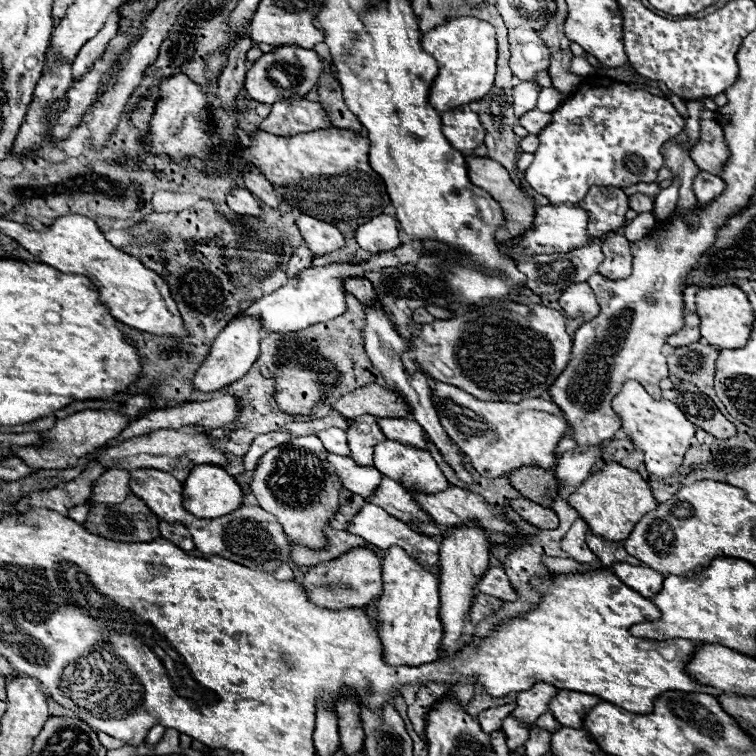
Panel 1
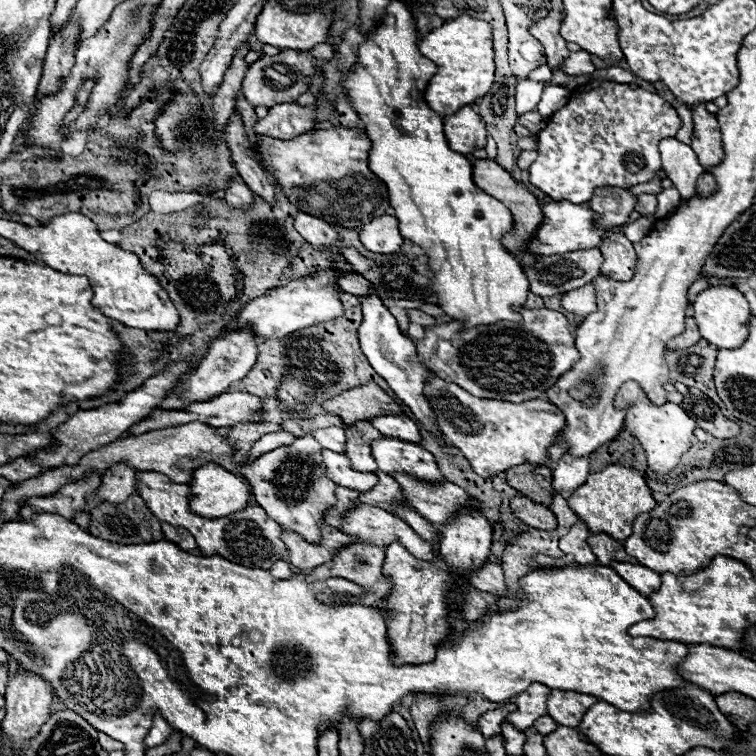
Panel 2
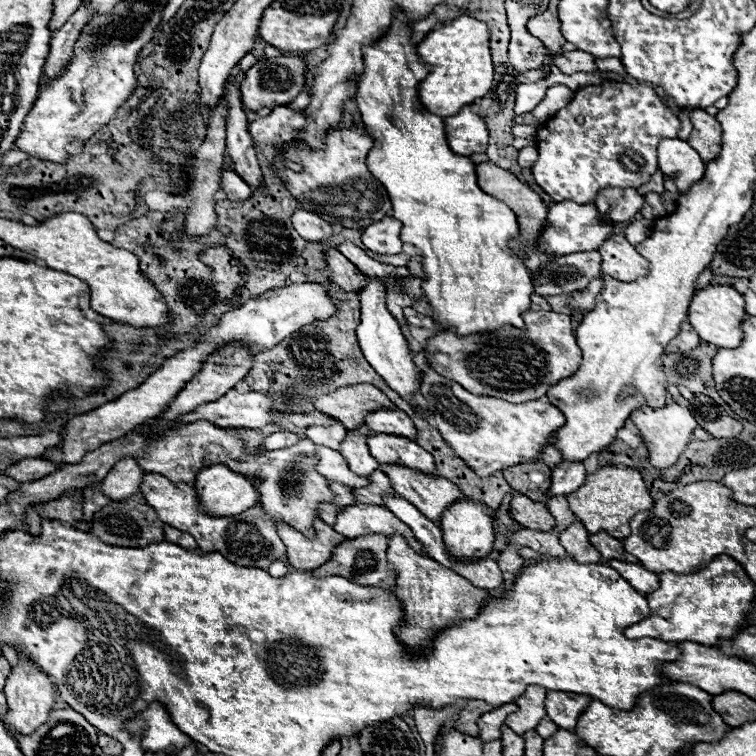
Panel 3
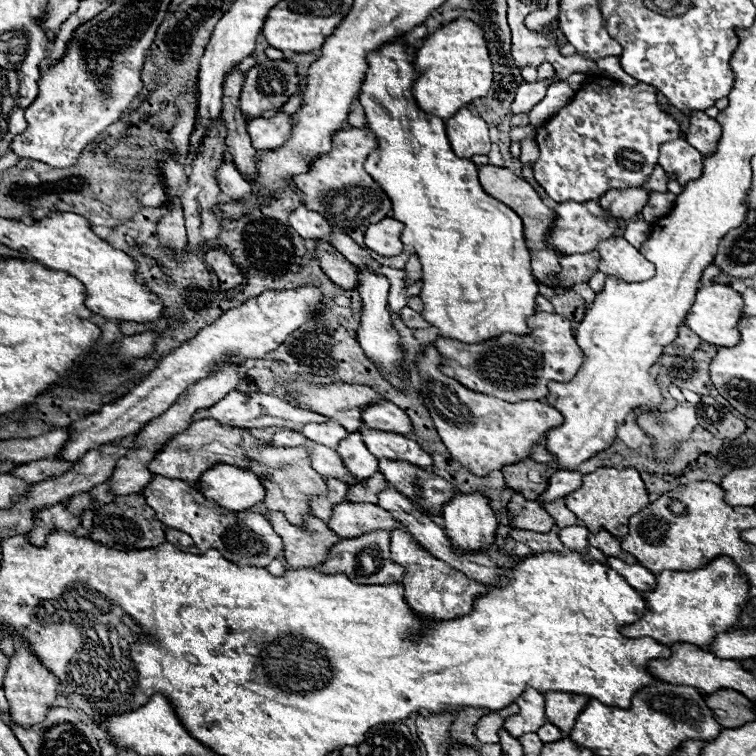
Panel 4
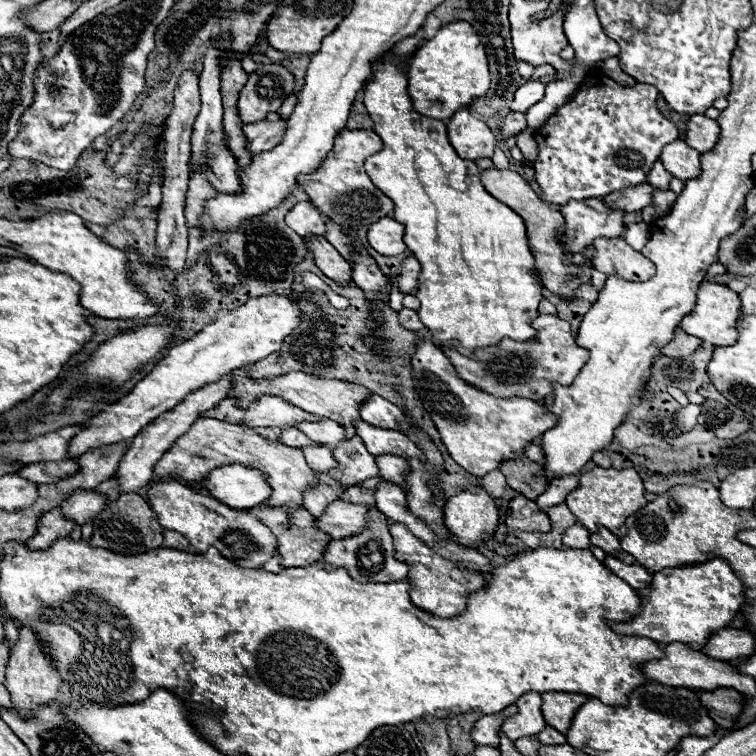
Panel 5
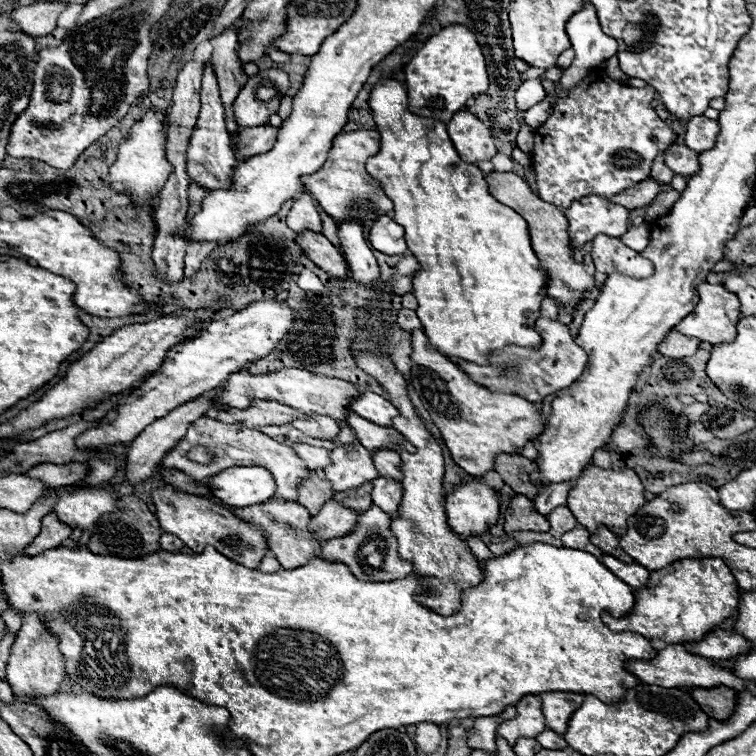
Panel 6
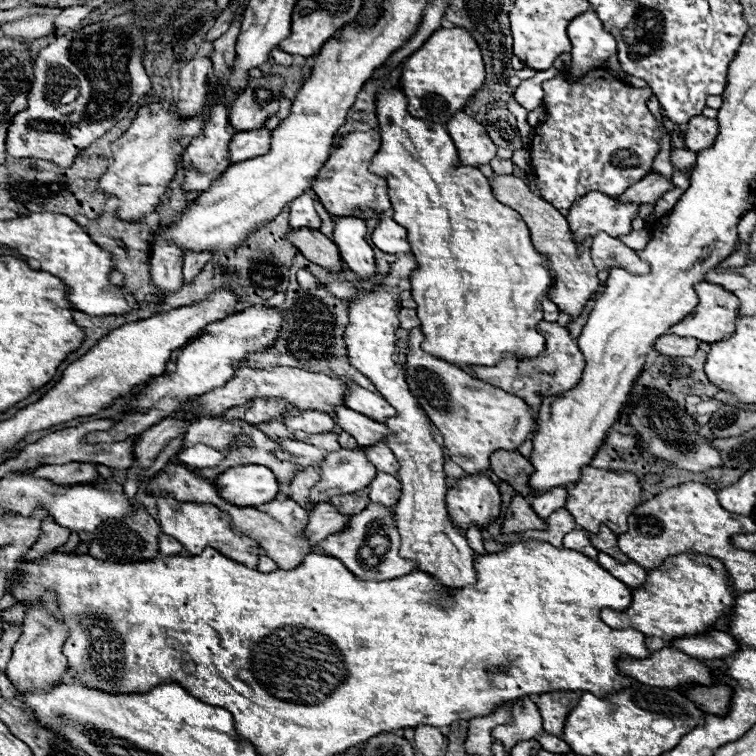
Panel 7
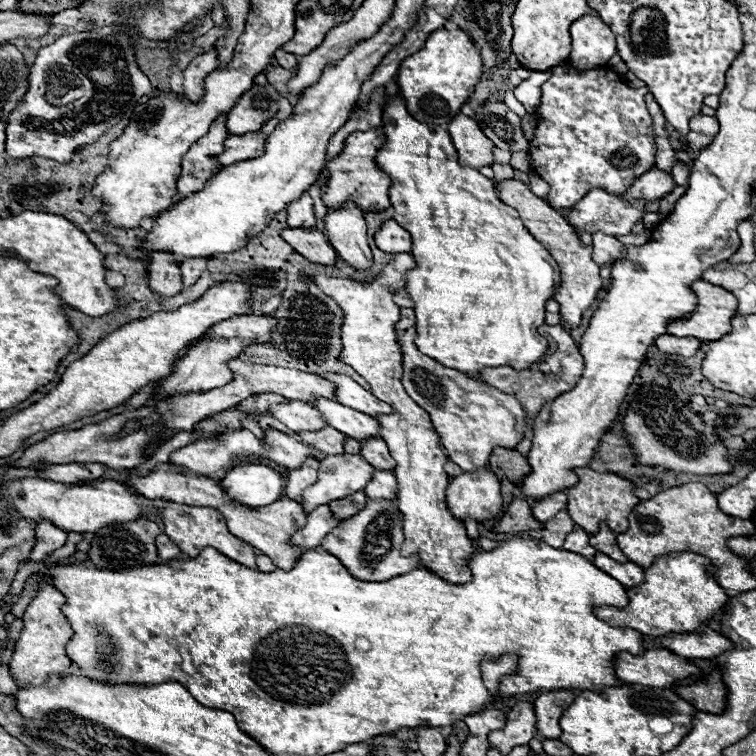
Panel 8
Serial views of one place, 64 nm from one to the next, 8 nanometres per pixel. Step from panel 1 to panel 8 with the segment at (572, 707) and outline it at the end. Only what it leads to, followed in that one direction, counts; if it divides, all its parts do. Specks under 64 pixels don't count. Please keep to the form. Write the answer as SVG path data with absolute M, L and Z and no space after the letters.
M548 692L540 694L538 700L534 702L534 712L536 712L536 728L540 738L556 740L560 738L560 716L562 712L574 702L572 692Z

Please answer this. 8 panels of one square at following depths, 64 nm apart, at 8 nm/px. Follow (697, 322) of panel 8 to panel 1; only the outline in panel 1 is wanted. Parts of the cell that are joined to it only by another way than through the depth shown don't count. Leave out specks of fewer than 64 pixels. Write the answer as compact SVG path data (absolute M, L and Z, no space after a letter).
M718 286L718 288L702 288L696 294L696 314L700 316L700 332L702 338L708 340L716 348L742 348L748 342L752 332L754 312L746 298L746 294L738 286Z

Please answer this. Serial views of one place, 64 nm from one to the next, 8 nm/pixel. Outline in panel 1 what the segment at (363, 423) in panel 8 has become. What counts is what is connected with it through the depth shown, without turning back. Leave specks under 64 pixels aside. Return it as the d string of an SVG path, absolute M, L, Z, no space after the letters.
M384 440L374 446L374 466L388 478L412 486L418 492L434 494L448 488L448 480L428 450Z

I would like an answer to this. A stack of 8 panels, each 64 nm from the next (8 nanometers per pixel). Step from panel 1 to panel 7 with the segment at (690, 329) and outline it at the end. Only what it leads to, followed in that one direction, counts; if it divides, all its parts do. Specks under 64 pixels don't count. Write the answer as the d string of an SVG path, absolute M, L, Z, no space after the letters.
M664 334L656 340L656 350L666 356L694 356L698 350L696 338L680 338L674 334Z

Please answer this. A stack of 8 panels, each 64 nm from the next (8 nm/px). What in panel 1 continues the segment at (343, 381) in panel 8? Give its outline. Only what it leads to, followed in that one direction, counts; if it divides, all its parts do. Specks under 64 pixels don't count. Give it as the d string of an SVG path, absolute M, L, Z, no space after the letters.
M378 418L380 430L386 434L388 440L398 440L408 446L426 448L426 434L416 420L410 418Z

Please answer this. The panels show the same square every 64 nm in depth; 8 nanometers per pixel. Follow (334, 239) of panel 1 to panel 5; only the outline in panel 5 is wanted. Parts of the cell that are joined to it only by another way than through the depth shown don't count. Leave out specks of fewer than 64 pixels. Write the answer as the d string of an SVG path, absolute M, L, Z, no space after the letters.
M310 200L298 202L288 214L286 214L286 224L298 232L302 238L306 236L324 236L326 226L324 218L318 212L318 208L310 206Z

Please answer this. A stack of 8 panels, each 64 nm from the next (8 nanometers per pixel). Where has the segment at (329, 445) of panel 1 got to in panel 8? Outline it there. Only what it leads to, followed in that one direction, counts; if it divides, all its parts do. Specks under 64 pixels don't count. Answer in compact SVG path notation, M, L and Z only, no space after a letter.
M290 400L286 404L274 404L270 408L270 414L294 432L306 432L306 430L316 432L318 428L326 426L318 410L314 410L310 404L300 402L300 400Z

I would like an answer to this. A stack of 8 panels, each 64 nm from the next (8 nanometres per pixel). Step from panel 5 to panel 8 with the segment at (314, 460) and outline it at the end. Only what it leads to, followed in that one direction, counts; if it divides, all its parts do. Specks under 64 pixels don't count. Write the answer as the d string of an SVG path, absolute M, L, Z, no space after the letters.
M224 430L224 432L216 434L214 438L196 440L188 446L174 450L170 454L170 464L176 468L182 468L182 470L188 470L188 472L196 472L200 476L222 480L226 476L226 472L230 472L232 468L248 464L248 462L256 462L262 458L266 458L286 470L294 470L294 468L300 468L308 456L310 456L310 450L304 444L300 444L298 440L294 440L278 430L266 430L262 438L254 436L250 430Z

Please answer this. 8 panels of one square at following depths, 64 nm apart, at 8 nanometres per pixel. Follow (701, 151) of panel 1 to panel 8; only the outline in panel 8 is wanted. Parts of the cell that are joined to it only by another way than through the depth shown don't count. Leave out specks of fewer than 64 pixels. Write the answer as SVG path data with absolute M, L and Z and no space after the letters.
M698 114L690 120L690 132L688 132L688 142L692 150L702 150L706 148L714 136L718 134L718 120L714 116L704 116Z

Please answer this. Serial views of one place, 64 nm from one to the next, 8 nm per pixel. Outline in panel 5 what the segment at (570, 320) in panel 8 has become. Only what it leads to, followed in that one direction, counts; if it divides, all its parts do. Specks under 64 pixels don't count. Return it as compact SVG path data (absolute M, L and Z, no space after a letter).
M490 168L490 170L484 170L482 172L482 184L484 188L496 198L500 200L502 204L508 204L514 212L518 212L524 222L526 222L526 228L528 228L528 240L530 240L530 250L534 254L534 260L536 260L536 270L540 272L540 278L542 278L542 284L544 288L548 288L550 292L554 292L556 296L560 298L576 298L574 290L580 288L582 284L588 284L590 282L590 274L592 274L592 266L590 264L584 264L582 268L574 268L574 264L566 264L566 258L568 254L564 252L562 248L562 230L564 230L564 216L550 208L544 200L540 200L534 190L530 188L530 184L516 172L512 170L496 170L496 168Z

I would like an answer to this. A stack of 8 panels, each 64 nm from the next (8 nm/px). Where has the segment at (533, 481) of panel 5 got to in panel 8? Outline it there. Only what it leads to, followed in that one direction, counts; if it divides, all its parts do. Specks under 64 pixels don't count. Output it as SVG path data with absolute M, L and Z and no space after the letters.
M494 448L490 454L490 468L510 478L514 484L520 482L526 474L530 474L528 460L514 448Z

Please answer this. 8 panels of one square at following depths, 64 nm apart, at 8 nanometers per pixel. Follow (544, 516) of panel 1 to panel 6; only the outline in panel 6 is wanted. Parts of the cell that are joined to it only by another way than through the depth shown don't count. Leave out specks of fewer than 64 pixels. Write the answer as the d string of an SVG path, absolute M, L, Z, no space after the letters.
M516 494L510 500L510 506L508 506L504 518L506 518L506 524L504 524L506 532L518 532L518 530L546 532L546 528L550 528L548 520L534 510L532 500L522 494Z

